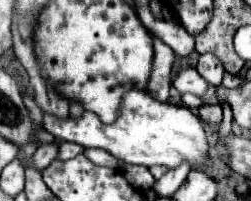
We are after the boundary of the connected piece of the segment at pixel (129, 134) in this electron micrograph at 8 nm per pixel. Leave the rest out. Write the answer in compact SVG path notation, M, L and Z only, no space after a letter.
M129 90L123 94L119 116L111 124L103 124L99 116L89 110L85 110L79 118L57 118L49 112L43 112L41 124L47 132L55 134L57 140L75 142L85 148L103 148L125 164L143 164L147 168L163 164L169 168L177 168L183 160L199 166L209 158L205 126L193 110L189 110L187 106L159 102L147 92L139 90Z

